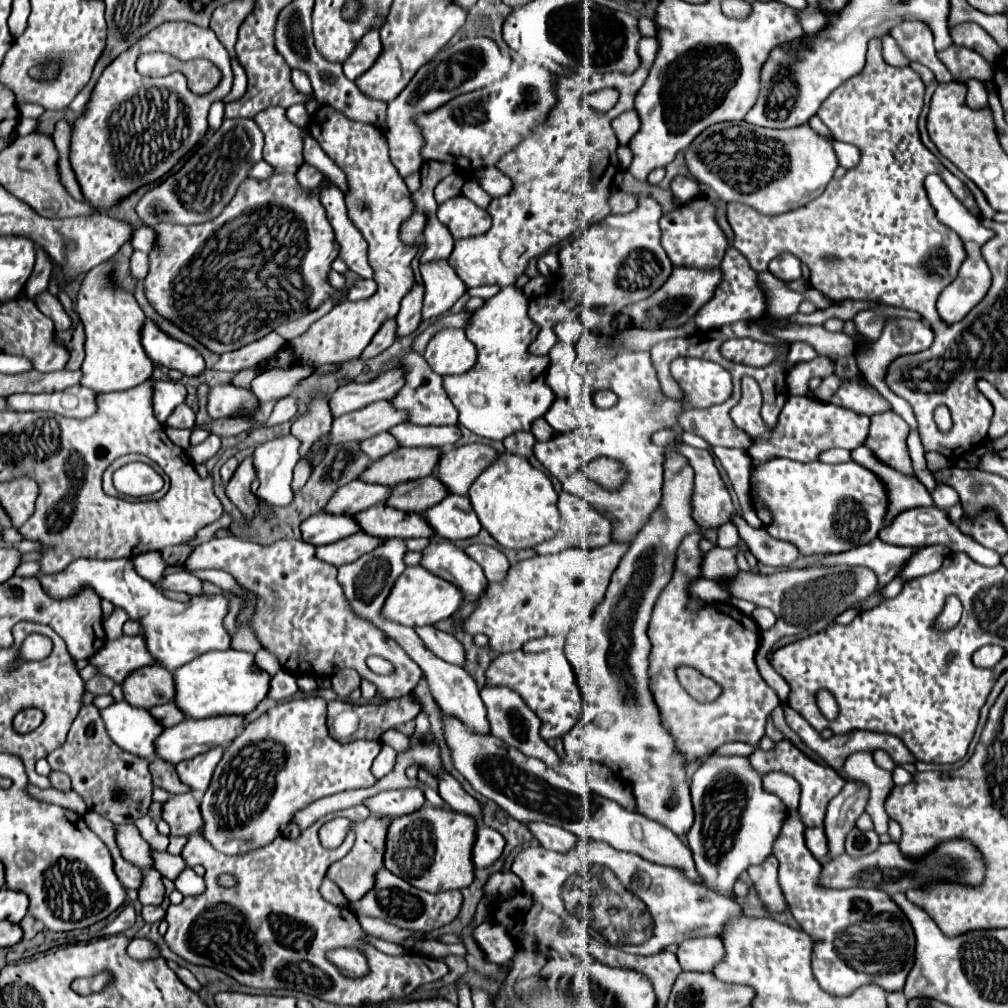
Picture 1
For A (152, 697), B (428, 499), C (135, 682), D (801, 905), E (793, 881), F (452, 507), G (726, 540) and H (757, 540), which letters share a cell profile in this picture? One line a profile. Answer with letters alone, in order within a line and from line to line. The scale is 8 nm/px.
A C
B
D E
F
G
H

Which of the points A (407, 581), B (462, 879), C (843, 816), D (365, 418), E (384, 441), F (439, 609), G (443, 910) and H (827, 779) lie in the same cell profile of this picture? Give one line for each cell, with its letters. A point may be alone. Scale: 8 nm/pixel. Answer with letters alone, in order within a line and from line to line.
A F
B
C
D
E
G
H

